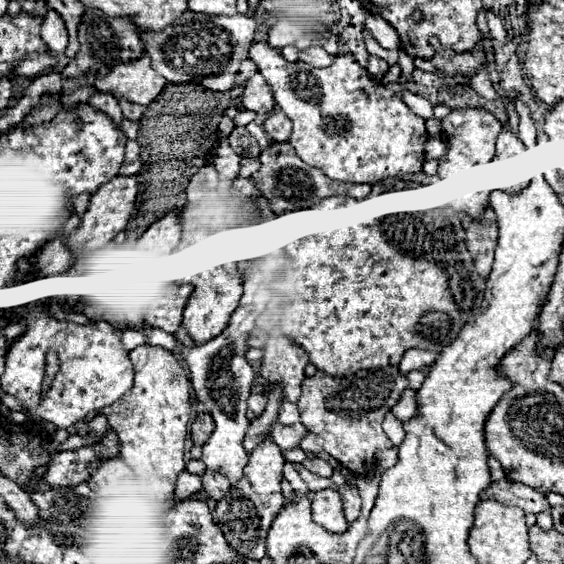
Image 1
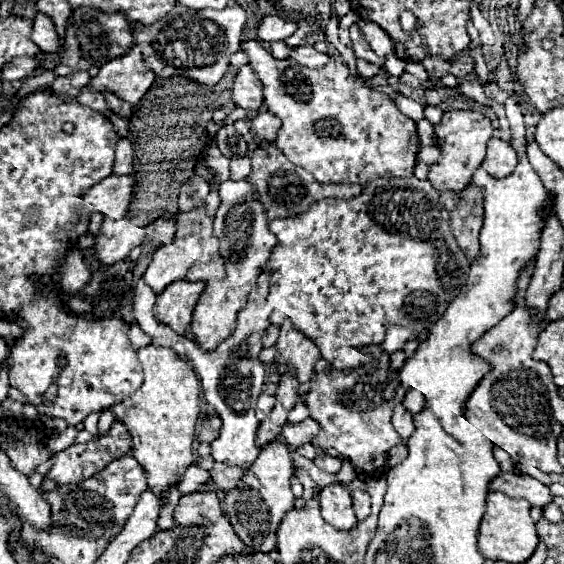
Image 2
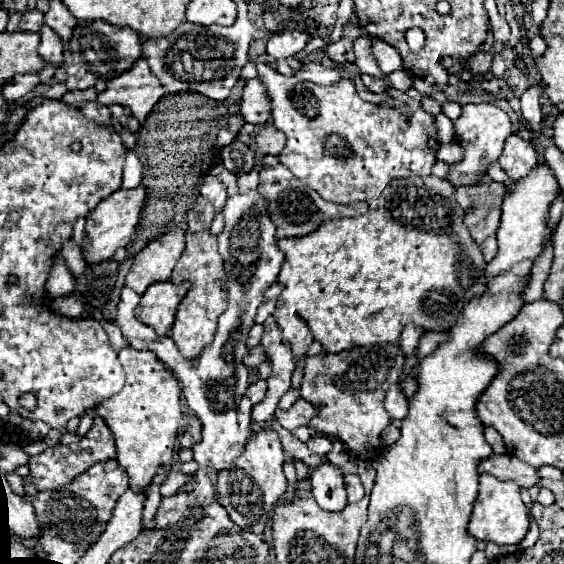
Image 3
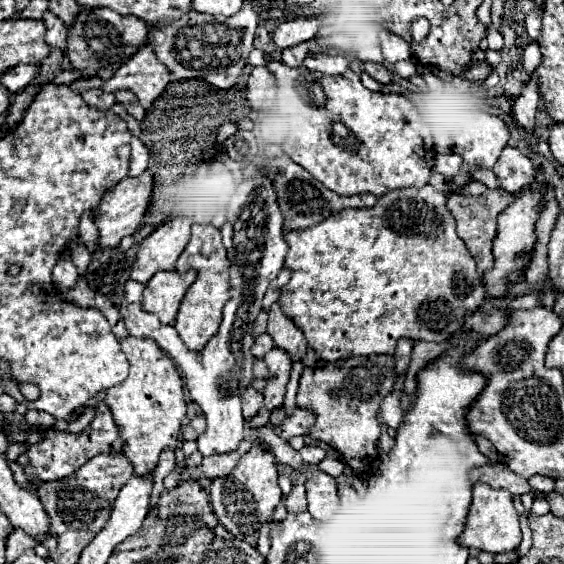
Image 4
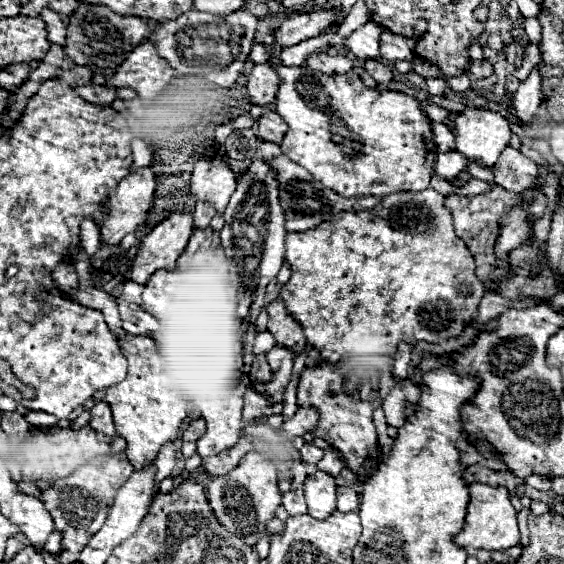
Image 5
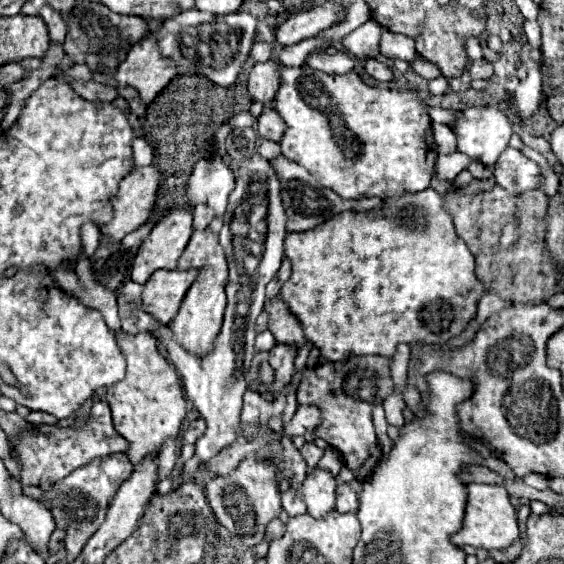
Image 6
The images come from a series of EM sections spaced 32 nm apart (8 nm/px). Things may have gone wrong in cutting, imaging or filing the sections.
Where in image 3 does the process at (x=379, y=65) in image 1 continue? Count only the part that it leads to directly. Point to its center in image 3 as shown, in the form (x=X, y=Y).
(x=373, y=85)

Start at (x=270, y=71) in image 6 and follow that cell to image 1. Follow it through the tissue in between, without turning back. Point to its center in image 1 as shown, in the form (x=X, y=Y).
(x=258, y=94)

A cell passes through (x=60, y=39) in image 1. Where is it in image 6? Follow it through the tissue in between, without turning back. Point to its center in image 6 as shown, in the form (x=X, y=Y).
(x=55, y=20)

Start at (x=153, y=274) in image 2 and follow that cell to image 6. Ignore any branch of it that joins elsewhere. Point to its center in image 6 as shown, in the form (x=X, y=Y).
(x=161, y=252)

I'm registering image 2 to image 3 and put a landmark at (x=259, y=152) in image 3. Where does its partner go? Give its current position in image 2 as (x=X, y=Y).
(x=252, y=135)

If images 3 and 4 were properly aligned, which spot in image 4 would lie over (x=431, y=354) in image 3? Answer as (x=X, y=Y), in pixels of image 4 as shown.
(x=426, y=364)

